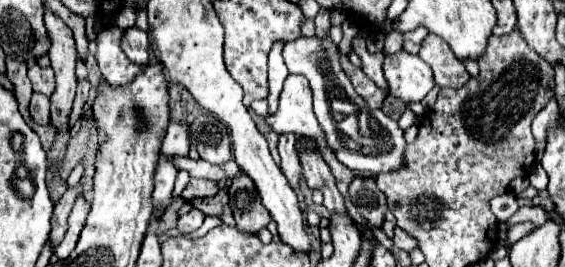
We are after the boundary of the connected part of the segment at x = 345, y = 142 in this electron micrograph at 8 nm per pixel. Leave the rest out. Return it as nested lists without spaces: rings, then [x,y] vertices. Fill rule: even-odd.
[[[330,34],[324,38],[300,36],[298,40],[286,42],[284,62],[290,74],[302,74],[310,82],[314,94],[314,114],[326,134],[328,146],[344,166],[366,172],[370,176],[402,168],[402,156],[406,150],[402,128],[382,110],[370,110],[364,98],[356,94],[340,66],[340,50],[332,42]]]

